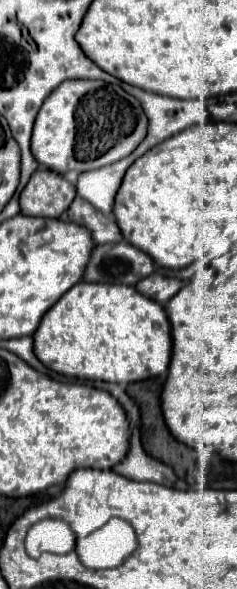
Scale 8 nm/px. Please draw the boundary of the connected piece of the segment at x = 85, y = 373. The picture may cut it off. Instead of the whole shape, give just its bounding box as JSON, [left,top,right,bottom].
[33,282,171,384]

